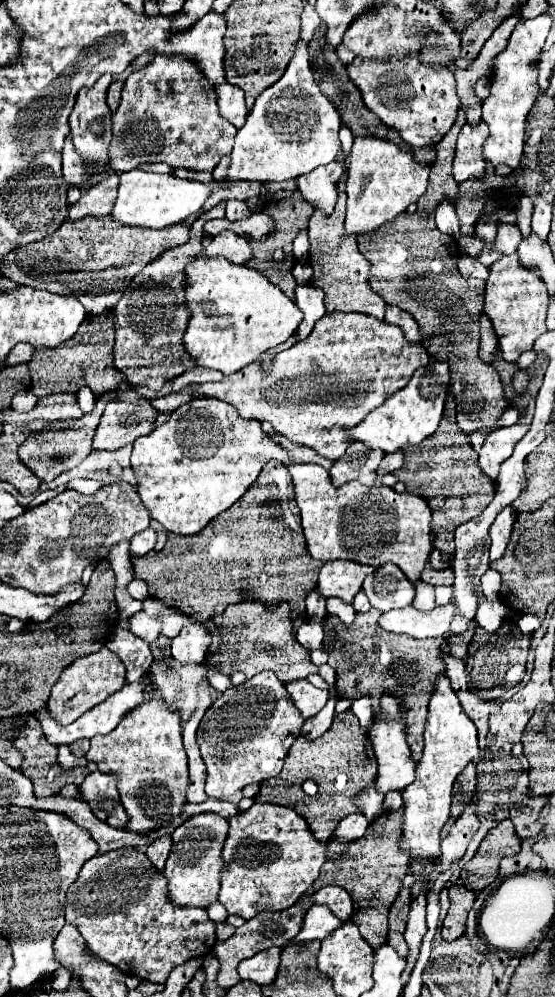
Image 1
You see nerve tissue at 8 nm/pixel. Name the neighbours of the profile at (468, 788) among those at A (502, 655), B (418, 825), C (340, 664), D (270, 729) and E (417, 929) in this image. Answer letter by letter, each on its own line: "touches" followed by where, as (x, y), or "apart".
A: apart
B: touches (454, 783)
C: apart
D: apart
E: apart

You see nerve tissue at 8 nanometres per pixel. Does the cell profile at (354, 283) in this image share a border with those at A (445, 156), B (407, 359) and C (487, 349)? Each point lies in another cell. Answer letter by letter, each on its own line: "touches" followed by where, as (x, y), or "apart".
A: touches (370, 271)
B: touches (356, 312)
C: apart

